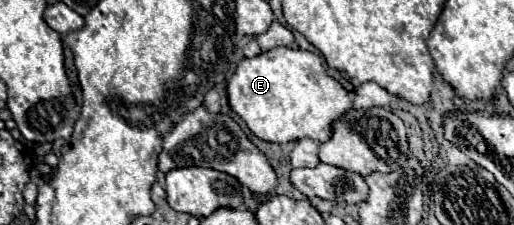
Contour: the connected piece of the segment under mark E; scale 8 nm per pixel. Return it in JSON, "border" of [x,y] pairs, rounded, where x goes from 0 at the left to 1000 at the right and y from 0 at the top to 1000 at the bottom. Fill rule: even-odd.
{"border":[[[560,204],[463,276],[440,418],[451,498],[479,542],[490,596],[537,640],[588,613],[634,631],[642,613],[642,542],[681,489],[689,436],[685,409],[634,329],[619,240]]]}

